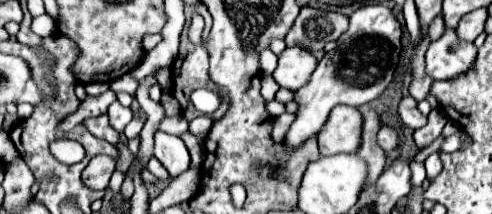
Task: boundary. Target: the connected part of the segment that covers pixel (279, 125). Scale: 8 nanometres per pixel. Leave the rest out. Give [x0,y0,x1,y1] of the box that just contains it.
[272,113,294,143]

